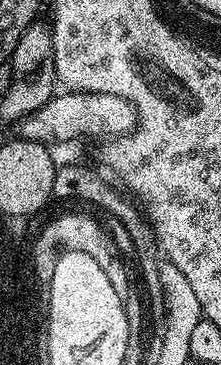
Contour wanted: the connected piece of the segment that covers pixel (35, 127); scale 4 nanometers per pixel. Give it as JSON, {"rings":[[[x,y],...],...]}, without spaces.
{"rings":[[[68,91],[55,95],[43,107],[34,113],[20,118],[22,141],[40,141],[54,143],[53,141],[73,141],[76,137],[89,137],[95,135],[104,138],[106,135],[124,135],[130,133],[137,126],[137,112],[127,99],[119,95],[106,93],[71,93]]]}

